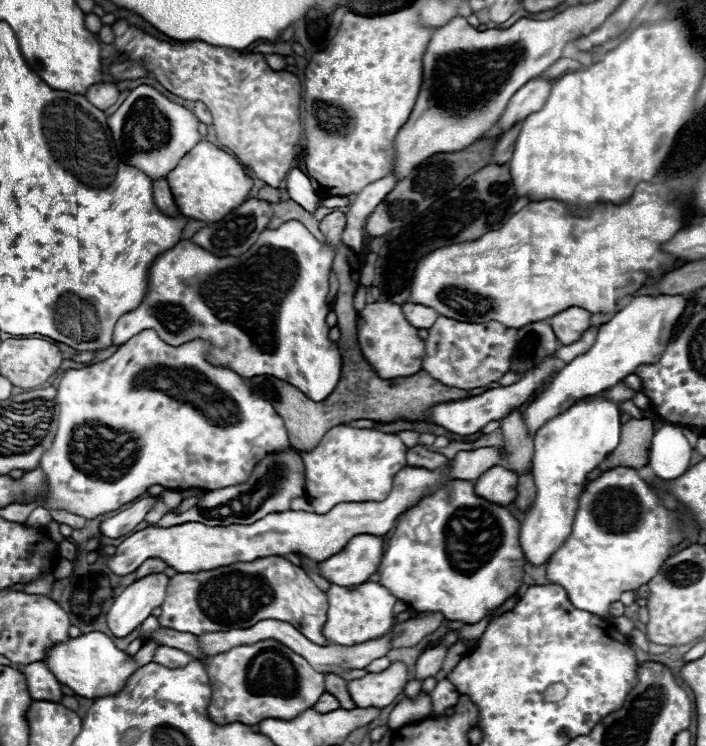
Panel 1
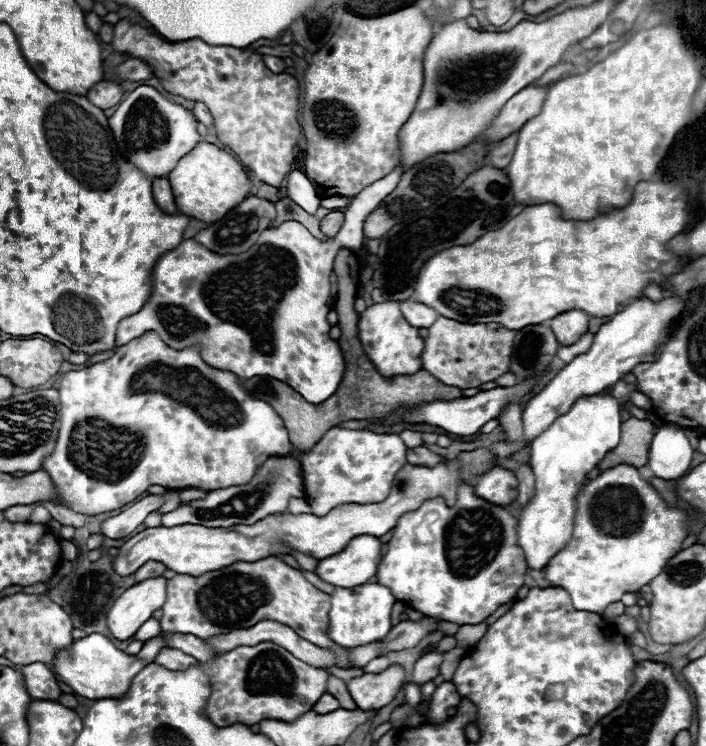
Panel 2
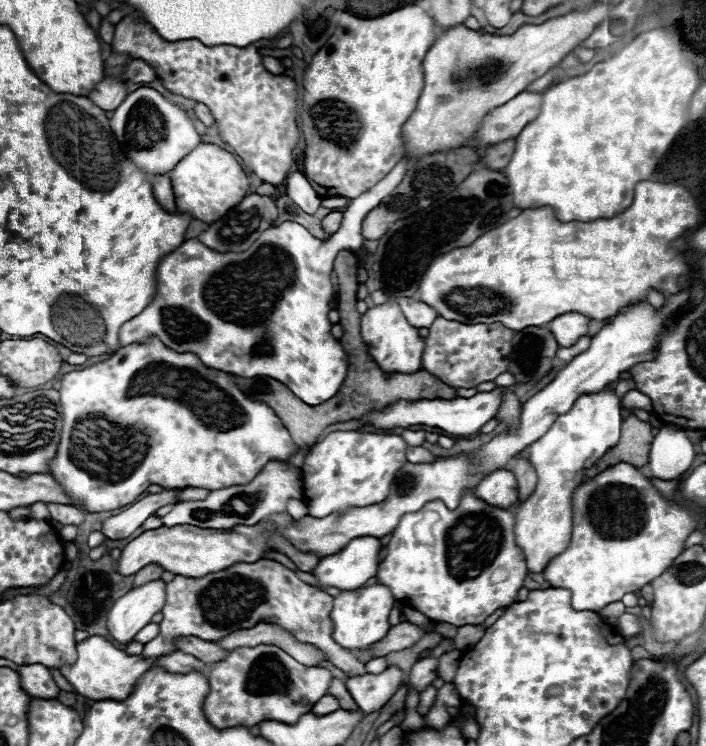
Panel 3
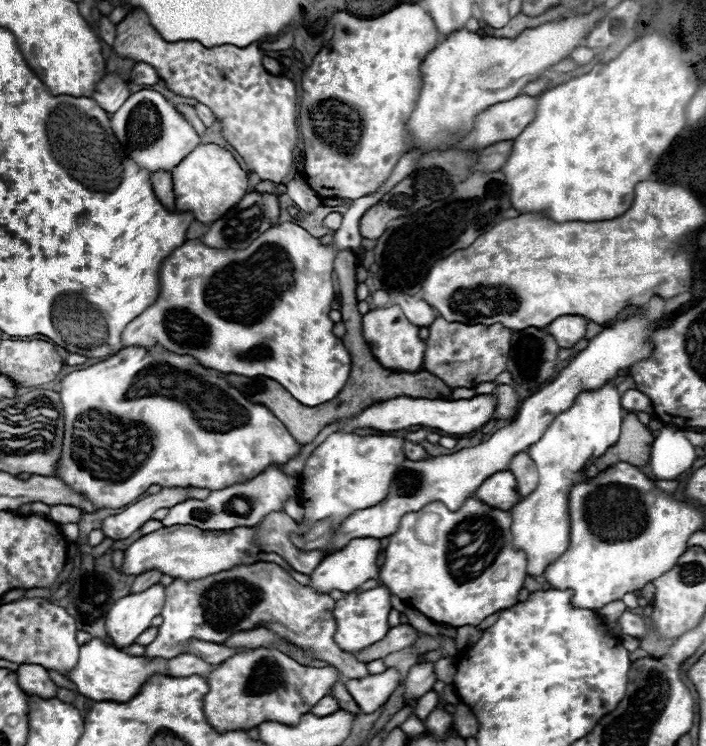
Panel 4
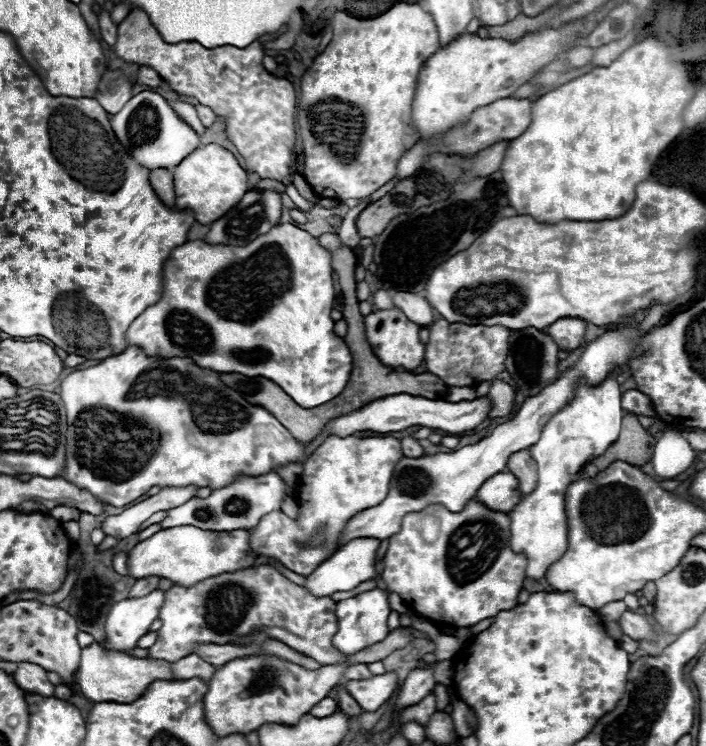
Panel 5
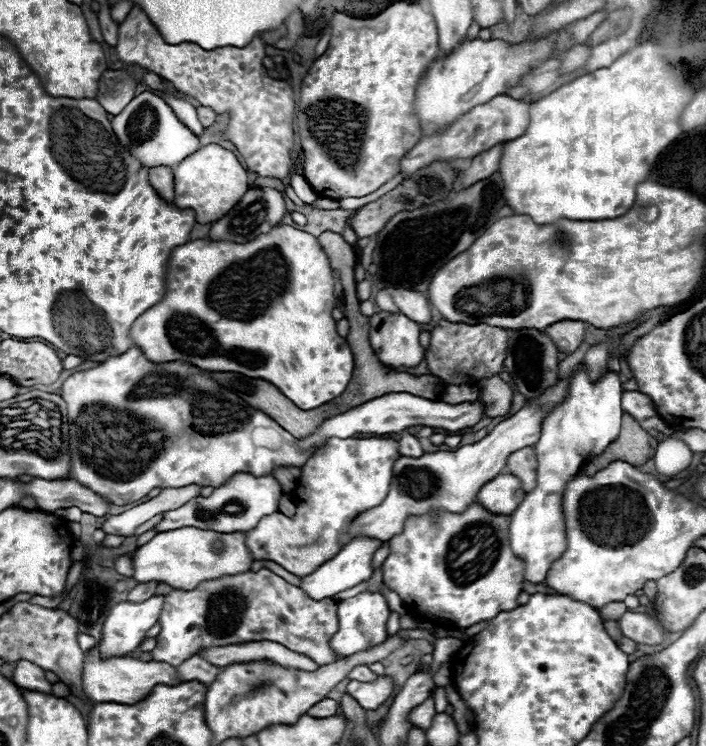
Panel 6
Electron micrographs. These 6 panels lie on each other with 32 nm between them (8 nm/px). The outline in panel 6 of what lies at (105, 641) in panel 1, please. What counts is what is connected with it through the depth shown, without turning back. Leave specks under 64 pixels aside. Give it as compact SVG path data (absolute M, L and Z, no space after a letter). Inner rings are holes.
M98 646L84 652L82 664L82 690L92 702L118 702L118 704L136 704L148 696L154 684L178 684L182 682L174 668L168 662L142 662L130 656L112 656L102 660Z

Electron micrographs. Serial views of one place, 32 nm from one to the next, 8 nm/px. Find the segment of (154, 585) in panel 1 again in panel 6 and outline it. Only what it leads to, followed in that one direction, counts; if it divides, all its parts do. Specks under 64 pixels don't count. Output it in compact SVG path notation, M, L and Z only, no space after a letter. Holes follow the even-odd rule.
M150 596L144 602L114 604L104 622L104 636L98 644L102 656L128 656L158 622L164 596Z

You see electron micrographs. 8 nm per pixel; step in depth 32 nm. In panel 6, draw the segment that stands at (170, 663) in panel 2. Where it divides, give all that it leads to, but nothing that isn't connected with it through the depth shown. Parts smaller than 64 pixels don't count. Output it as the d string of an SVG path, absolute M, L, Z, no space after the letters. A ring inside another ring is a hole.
M190 656L190 658L184 660L180 666L176 666L178 678L182 678L182 680L200 680L200 682L206 684L206 686L216 678L218 672L220 672L218 666L206 662L206 660L200 658L200 656Z

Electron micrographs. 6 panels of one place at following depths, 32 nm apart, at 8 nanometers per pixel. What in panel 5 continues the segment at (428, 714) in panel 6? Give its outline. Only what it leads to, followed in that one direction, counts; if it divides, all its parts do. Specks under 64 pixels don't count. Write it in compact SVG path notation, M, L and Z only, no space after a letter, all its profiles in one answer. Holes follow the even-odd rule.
M430 692L430 694L428 694L426 698L422 698L416 706L404 710L398 717L398 720L403 723L408 721L420 722L422 726L426 726L428 720L430 720L430 716L432 716L434 712L436 712L436 696L434 696L434 692Z

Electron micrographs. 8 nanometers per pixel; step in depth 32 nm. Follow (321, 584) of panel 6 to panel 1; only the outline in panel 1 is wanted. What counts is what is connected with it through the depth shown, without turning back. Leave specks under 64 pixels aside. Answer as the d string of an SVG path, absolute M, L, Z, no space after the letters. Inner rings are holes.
M358 534L354 536L344 550L320 562L320 574L340 586L356 586L368 580L380 566L384 552L382 536Z

